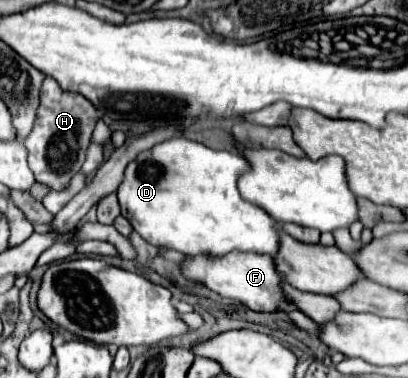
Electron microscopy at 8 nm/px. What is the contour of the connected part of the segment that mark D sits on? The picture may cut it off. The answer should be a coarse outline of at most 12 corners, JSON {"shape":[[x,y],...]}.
{"shape":[[184,136],[118,186],[152,246],[274,256],[278,222],[242,200],[248,162]]}

